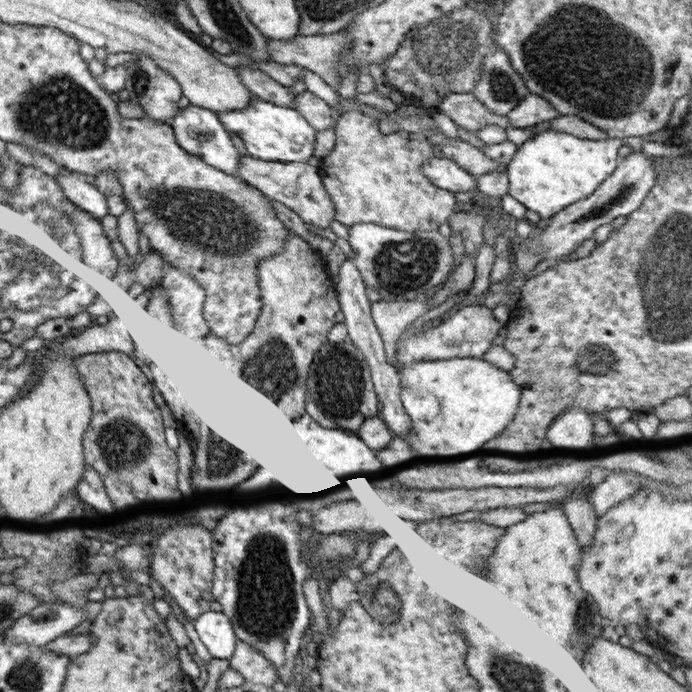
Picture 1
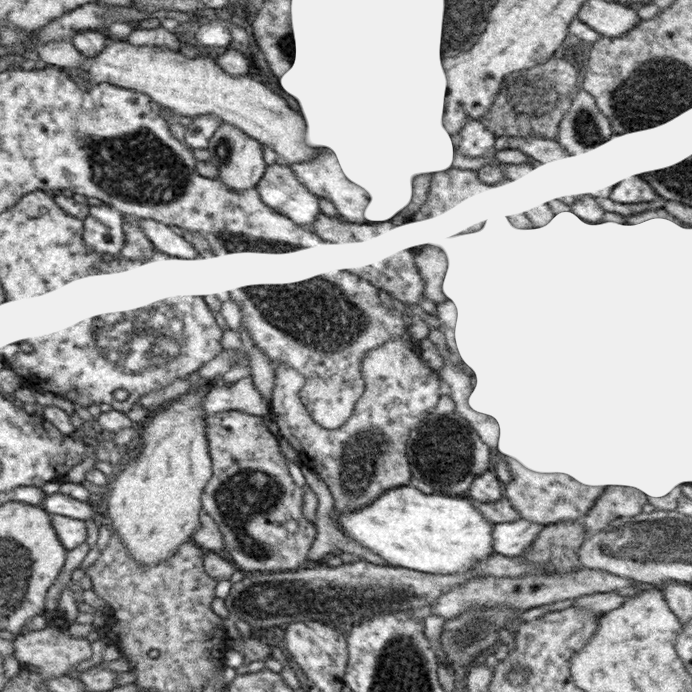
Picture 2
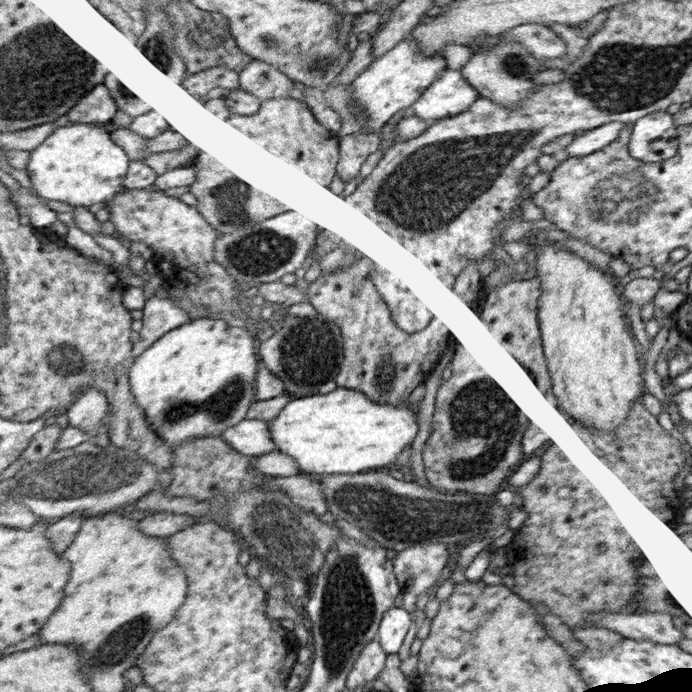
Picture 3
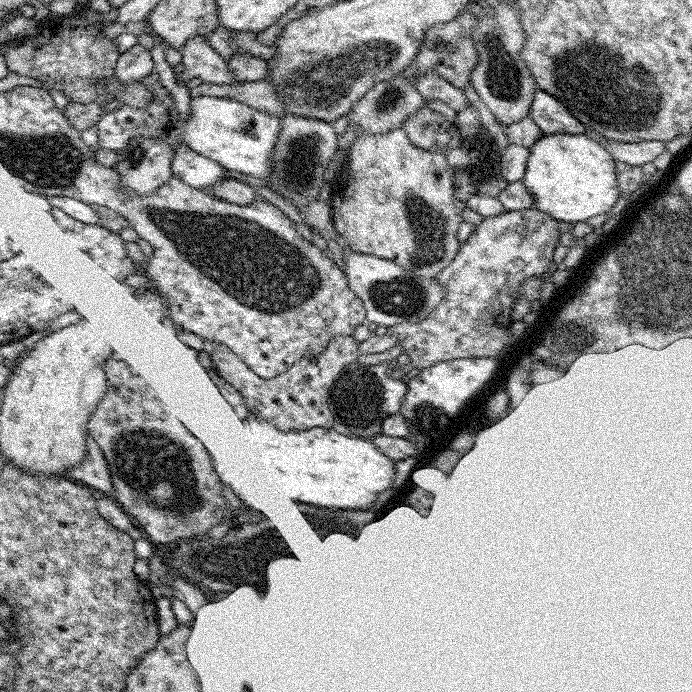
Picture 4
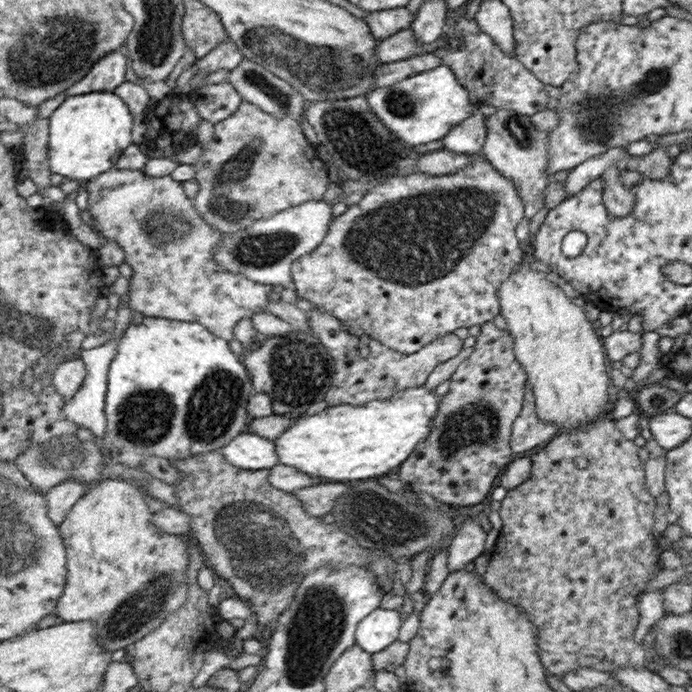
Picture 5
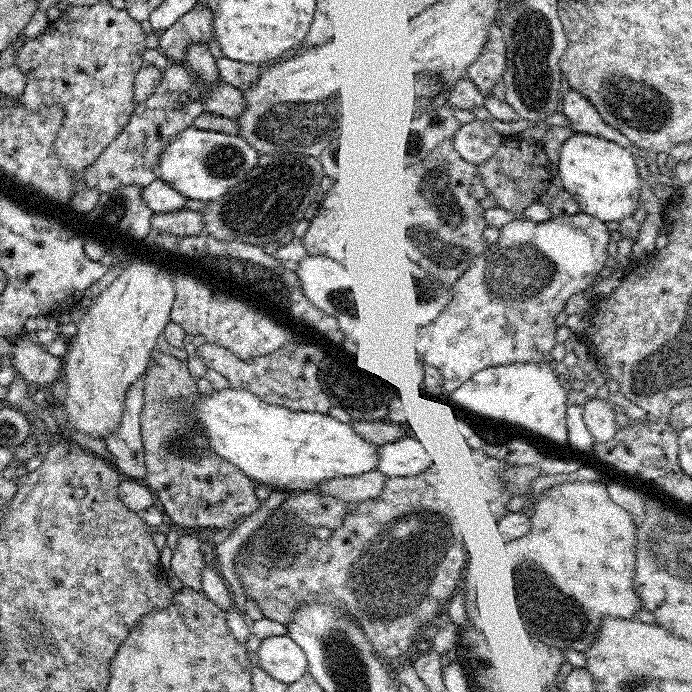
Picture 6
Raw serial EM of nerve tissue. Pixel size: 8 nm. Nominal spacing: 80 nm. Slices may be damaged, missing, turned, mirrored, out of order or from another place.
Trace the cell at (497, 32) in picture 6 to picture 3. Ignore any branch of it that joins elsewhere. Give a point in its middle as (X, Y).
(205, 41)

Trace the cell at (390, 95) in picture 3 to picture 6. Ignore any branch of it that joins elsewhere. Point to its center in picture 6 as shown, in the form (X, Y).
(201, 165)

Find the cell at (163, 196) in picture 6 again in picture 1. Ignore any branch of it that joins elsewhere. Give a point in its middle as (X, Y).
(198, 131)

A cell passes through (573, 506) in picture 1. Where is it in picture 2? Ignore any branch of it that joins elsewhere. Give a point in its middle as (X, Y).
(680, 599)

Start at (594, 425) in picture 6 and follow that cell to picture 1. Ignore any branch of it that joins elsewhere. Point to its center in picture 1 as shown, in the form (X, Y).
(570, 430)

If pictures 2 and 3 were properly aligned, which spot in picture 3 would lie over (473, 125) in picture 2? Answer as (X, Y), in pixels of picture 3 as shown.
(262, 62)

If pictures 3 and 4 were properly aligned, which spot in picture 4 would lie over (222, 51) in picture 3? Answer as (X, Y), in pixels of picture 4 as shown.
(431, 62)

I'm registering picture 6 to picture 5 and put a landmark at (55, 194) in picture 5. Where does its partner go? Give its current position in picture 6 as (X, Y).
(634, 238)

